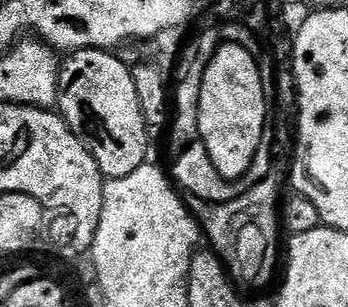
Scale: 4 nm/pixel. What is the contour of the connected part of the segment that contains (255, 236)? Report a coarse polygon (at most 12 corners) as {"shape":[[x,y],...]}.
{"shape":[[278,172],[224,205],[196,204],[205,241],[240,290],[281,261]]}

